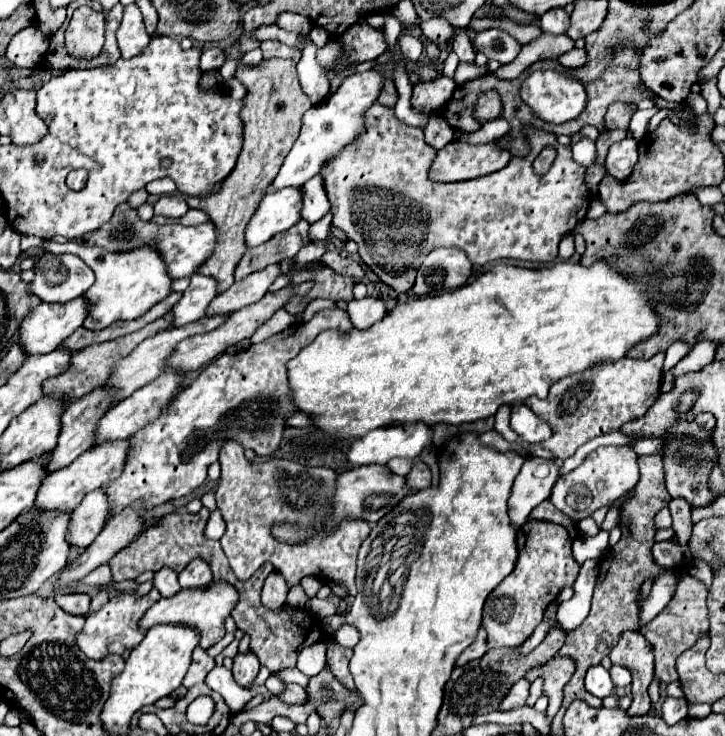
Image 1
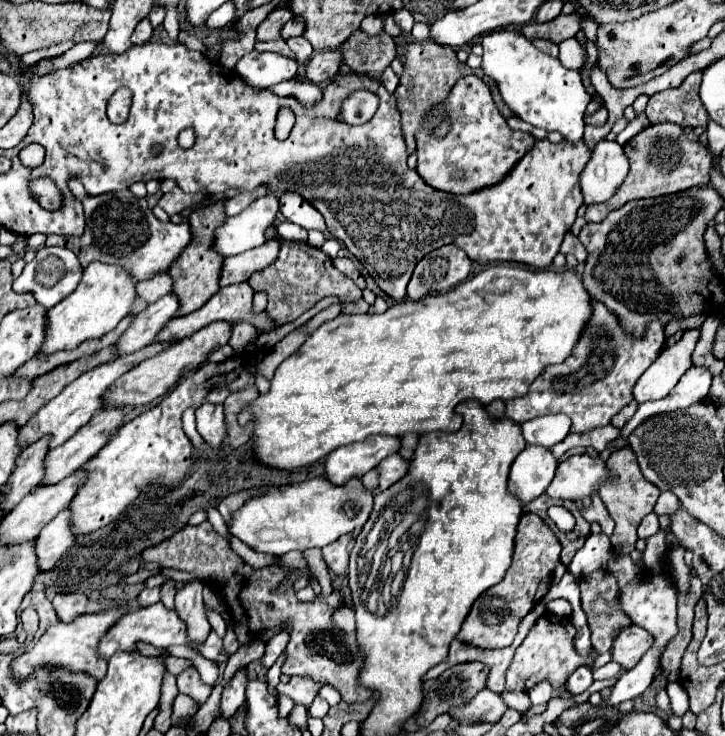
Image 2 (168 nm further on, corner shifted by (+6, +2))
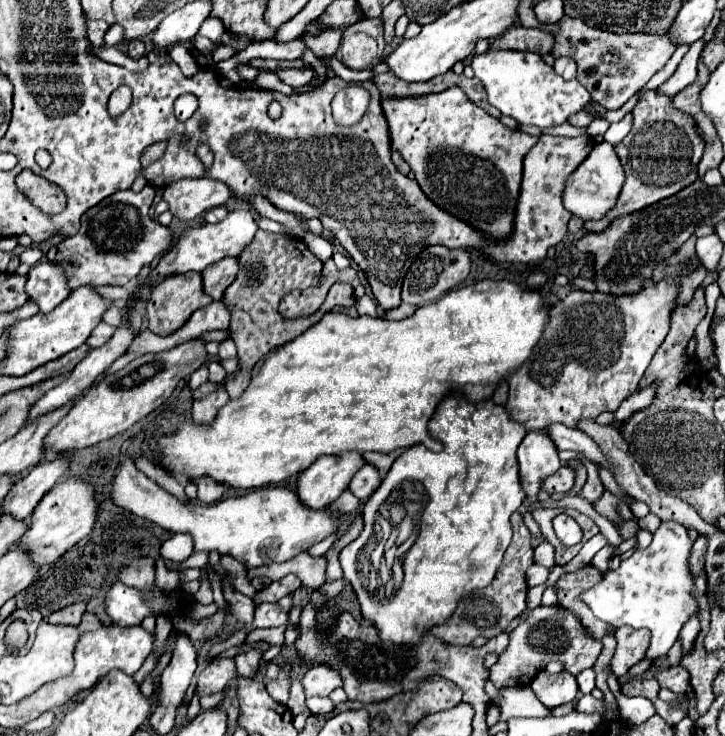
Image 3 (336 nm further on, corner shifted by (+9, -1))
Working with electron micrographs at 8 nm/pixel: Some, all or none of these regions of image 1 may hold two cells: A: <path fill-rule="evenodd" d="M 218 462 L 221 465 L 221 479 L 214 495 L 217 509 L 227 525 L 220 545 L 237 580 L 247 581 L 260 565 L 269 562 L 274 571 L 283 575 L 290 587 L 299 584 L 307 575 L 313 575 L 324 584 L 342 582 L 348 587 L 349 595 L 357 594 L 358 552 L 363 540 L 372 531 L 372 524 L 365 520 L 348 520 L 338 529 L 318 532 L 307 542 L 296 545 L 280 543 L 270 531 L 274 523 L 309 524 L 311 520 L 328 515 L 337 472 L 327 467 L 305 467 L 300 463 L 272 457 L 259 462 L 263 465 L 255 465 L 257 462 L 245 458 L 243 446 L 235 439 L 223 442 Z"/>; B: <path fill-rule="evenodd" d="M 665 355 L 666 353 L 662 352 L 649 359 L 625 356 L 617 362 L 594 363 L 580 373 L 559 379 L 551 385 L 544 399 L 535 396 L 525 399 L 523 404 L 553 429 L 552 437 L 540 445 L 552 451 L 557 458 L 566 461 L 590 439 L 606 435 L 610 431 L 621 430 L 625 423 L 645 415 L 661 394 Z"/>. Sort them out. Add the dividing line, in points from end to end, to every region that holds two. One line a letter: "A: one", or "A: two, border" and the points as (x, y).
A: one
B: one

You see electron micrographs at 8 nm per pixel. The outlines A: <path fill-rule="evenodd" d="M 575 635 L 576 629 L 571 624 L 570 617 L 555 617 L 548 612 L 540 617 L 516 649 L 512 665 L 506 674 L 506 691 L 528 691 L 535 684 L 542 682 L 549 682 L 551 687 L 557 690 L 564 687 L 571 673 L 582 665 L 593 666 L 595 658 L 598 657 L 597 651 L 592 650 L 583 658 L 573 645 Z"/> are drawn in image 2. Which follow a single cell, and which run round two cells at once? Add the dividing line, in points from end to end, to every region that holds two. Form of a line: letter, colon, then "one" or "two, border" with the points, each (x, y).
A: one

